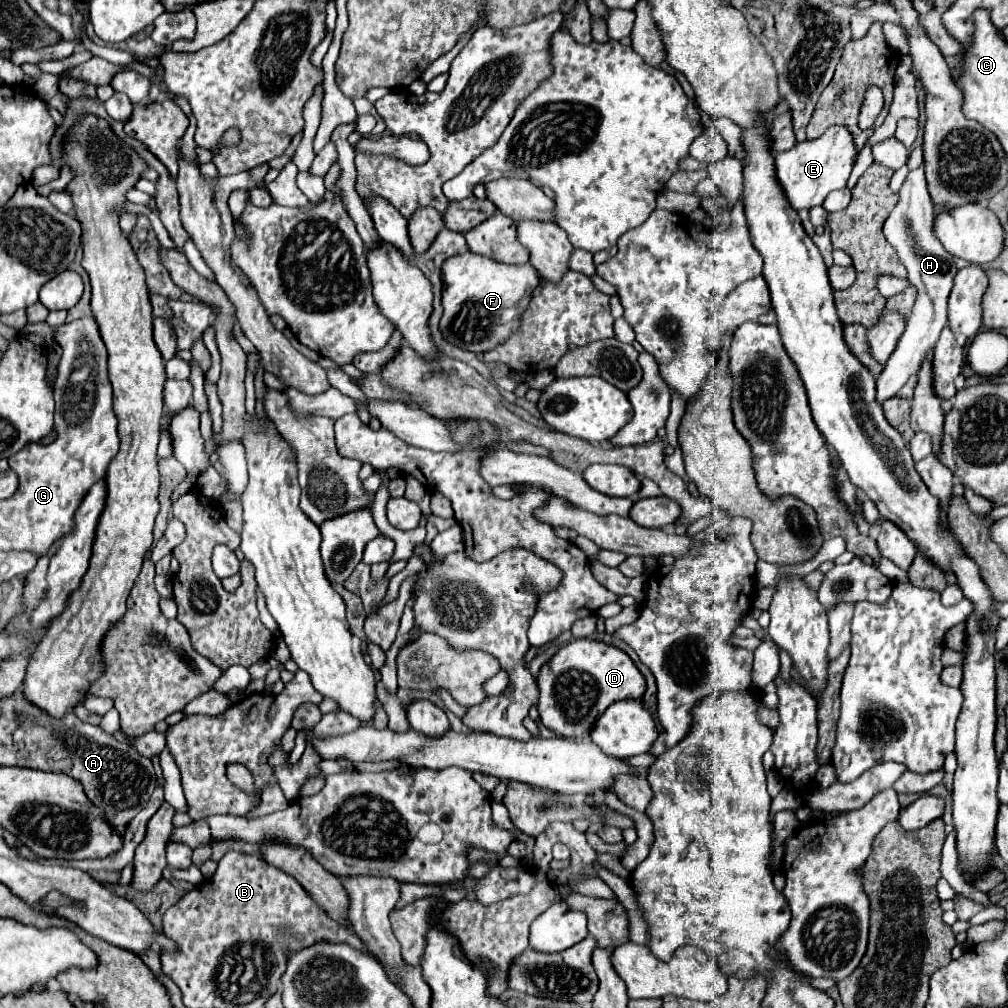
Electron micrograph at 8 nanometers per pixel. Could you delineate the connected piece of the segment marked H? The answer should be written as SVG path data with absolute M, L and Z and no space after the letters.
M924 163L918 169L908 173L898 195L900 195L900 201L884 223L884 235L888 243L896 249L904 267L908 269L908 281L918 289L918 297L916 297L912 315L908 317L906 331L898 341L896 351L890 355L886 367L876 379L876 401L878 403L884 403L886 399L896 397L898 391L908 381L908 377L920 371L920 363L924 361L924 355L928 355L928 351L936 345L940 331L946 325L946 301L954 285L952 283L954 275L958 271L954 257L942 247L942 243L932 233L934 207L932 207L932 197L928 195Z

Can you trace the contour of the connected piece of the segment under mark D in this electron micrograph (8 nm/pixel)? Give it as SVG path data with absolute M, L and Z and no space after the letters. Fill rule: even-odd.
M576 639L564 645L540 669L536 683L540 689L538 713L542 725L558 737L574 739L586 739L600 713L614 701L640 699L646 691L644 675L624 651L592 639Z

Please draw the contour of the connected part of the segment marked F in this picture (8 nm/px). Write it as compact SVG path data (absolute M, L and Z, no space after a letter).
M468 251L454 255L442 267L442 337L472 353L486 353L488 349L494 349L518 329L520 315L524 313L536 285L538 273L530 263L506 265Z

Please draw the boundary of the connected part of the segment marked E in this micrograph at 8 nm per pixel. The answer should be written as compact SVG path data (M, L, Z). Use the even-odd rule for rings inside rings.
M832 125L818 139L796 143L792 149L776 155L776 177L794 209L812 209L822 205L828 193L846 187L846 181L856 163L856 155L858 149L854 135L844 125Z

